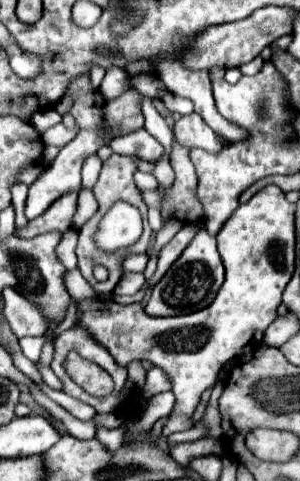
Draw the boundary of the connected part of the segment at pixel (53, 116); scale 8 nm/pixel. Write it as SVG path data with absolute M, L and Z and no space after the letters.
M54 108L39 110L39 112L33 114L31 118L33 118L31 124L33 124L40 134L45 132L45 128L50 128L62 121L62 116Z

